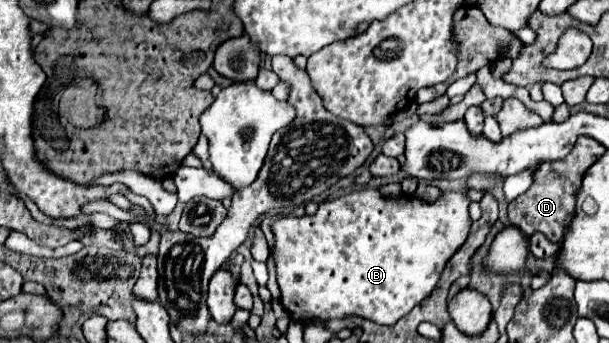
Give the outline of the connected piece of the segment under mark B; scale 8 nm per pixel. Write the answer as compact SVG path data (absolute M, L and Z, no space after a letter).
M366 188L366 190L358 190L346 196L340 196L336 200L324 200L314 216L286 216L280 220L272 222L272 234L274 234L274 246L270 248L270 256L276 264L276 280L280 286L280 302L284 306L284 310L290 314L290 318L294 322L308 322L308 320L320 320L320 322L328 322L328 320L342 320L346 316L360 316L366 320L372 320L376 324L382 326L392 326L396 324L402 316L406 316L416 304L420 304L424 298L430 296L430 292L436 288L440 274L446 266L446 262L454 256L456 248L460 248L470 232L470 214L468 214L468 204L470 204L470 196L466 192L442 192L434 202L426 202L420 200L412 194L404 196L396 196L396 198L384 198L376 188Z

